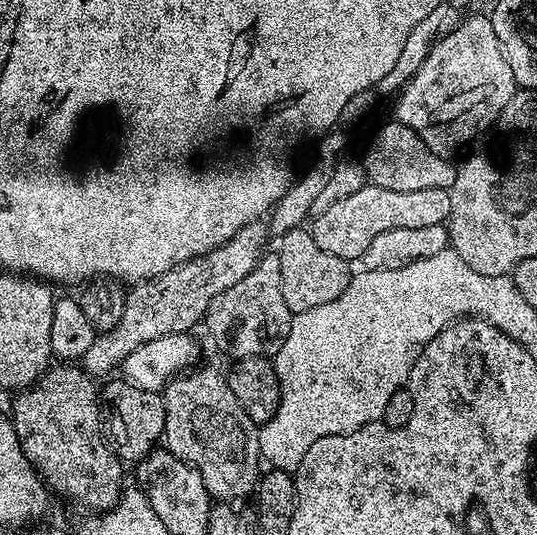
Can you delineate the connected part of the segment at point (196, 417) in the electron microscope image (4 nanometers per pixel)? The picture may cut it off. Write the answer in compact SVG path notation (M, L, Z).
M204 368L196 369L194 372L188 372L182 376L176 376L167 383L165 389L162 391L163 403L165 404L165 432L163 438L165 439L165 448L171 454L177 456L183 462L190 462L191 467L201 474L201 480L205 480L205 488L211 493L212 499L218 500L223 504L238 503L238 498L250 499L254 495L259 480L261 477L261 455L259 452L259 426L253 421L249 420L249 416L245 416L245 408L241 408L241 404L237 404L237 396L233 396L233 388L229 388L227 383L226 373L219 370L203 370Z

